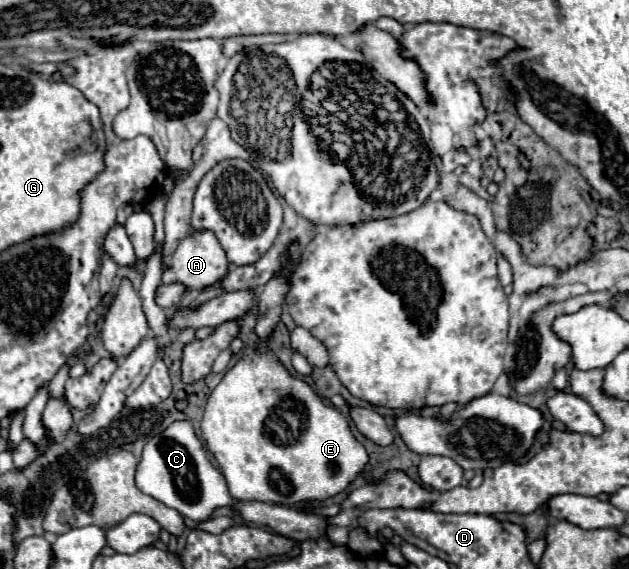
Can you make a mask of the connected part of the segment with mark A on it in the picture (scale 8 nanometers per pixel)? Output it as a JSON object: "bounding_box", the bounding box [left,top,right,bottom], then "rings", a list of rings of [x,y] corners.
{"bounding_box":[162,231,230,291],"rings":[[[196,231],[196,233],[190,233],[188,237],[184,237],[184,241],[180,241],[180,245],[172,257],[172,263],[164,269],[162,283],[166,283],[166,285],[182,283],[188,291],[204,291],[206,287],[224,279],[228,275],[228,267],[230,267],[230,263],[226,259],[224,249],[218,243],[218,239],[210,231]]]}

